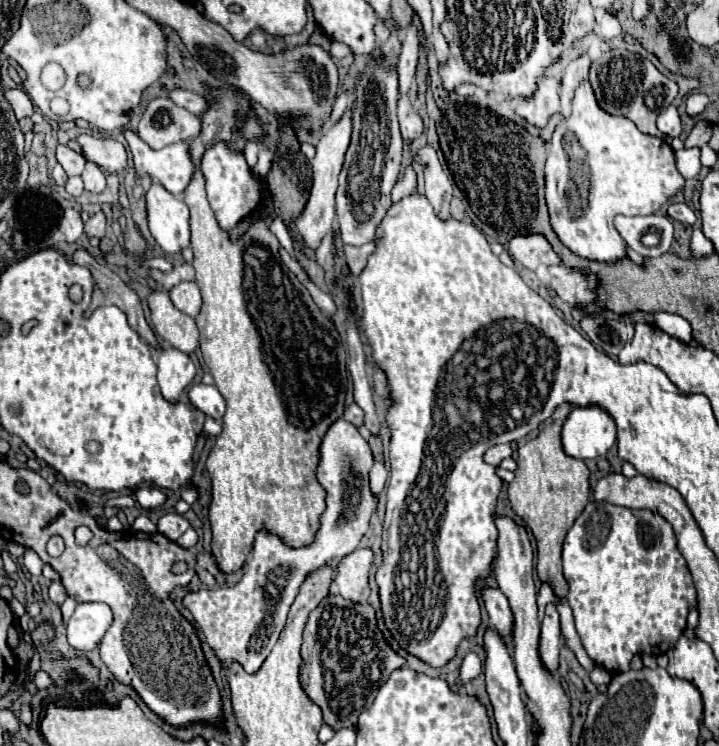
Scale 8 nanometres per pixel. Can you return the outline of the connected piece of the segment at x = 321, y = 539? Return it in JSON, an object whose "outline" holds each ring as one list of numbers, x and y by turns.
{"outline":[[336,420,320,446,318,480,328,496,314,542,306,548,288,548,278,536,258,532,246,572,236,586,186,594,184,606,192,612,198,630,206,634,210,648,218,654,222,664,238,660,248,672,256,672,274,648,304,578,358,548,368,530,368,520,372,512,376,512,376,498,368,486,372,464,374,458,370,446,360,432,346,420]]}

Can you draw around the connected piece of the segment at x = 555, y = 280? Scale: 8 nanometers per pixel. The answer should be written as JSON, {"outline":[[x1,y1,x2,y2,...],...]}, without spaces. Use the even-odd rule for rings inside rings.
{"outline":[[562,264,550,268,550,286,556,290,556,294,568,302,570,306,578,308,580,304,586,302,596,302,596,292,594,288,598,286,596,276,582,276,576,270,570,270]]}

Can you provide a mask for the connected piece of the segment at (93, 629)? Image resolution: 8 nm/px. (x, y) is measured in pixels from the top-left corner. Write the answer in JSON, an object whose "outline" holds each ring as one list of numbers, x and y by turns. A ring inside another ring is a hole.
{"outline":[[78,604,68,622,68,642,78,652,94,650,112,624,112,610,106,604]]}

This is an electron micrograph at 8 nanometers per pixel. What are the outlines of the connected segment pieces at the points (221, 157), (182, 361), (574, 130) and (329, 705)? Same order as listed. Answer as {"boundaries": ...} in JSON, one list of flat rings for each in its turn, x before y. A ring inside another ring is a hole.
{"boundaries":[[[224,142,214,144,202,158,202,172,206,176,206,190,210,206,224,230,232,230,244,216,252,212,252,204,258,204,264,196,264,188,256,176,252,176,242,154,230,152]],[[162,346,158,356,158,386,166,400,174,402,180,398,184,388,192,382,196,366,192,358,174,346]],[[584,80,574,94,572,114,568,120,562,120,556,128,550,152,546,160,546,206,550,214,550,224,558,236,558,240,572,250,576,256,584,260,596,260,606,264,616,264,628,256,626,244,622,244,622,236,614,228,614,218,618,214,624,216,648,216,656,214,670,198,682,190,686,180,676,168,674,150,666,140,646,136,636,128,628,118,614,118,598,108,594,92]],[[338,594,328,596,310,614,304,628,302,660,302,688,322,708,324,722,334,730,356,726,360,712,374,702,390,672,404,664,404,658,386,644,376,628,374,610,368,604,352,604]]]}

